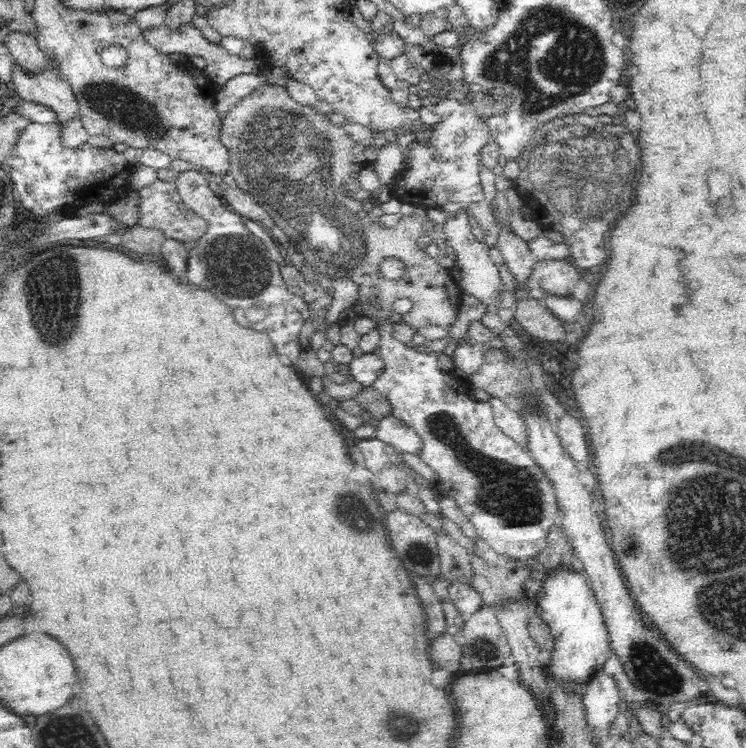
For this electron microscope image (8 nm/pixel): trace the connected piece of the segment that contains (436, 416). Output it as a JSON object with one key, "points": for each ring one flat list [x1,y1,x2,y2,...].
{"points":[[376,317,373,321,380,334,375,350,384,362,384,374,372,384,375,390,388,397,394,404,394,417,414,427,426,441,426,450,420,458,440,472,439,492,452,497,459,508,474,524,477,536,482,538,496,553,527,560,537,556,548,544,547,536,555,525,554,519,559,502,554,482,550,481,544,467,538,465,531,453,506,436,496,424,492,405,478,402,470,394,471,384,467,380,454,378,448,371,438,367,435,349,412,348,394,338,395,317]]}

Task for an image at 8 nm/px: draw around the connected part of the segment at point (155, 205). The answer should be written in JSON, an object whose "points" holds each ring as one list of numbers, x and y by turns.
{"points":[[157,179,154,184,142,188,139,191,140,220,138,220,138,223,160,227,164,229,166,237,176,237,184,241,190,240,193,243,206,230,207,223,184,202,178,191,177,180]]}

